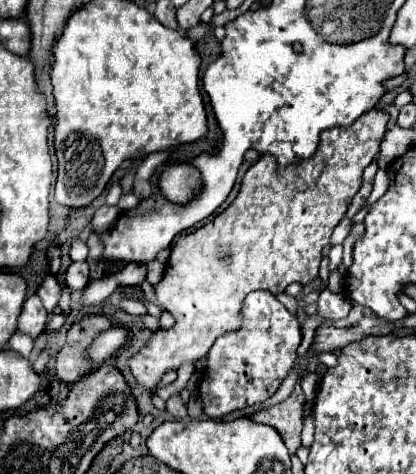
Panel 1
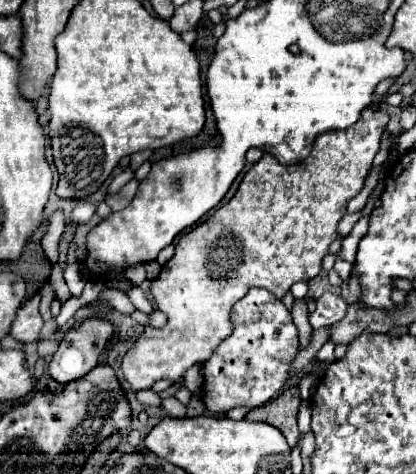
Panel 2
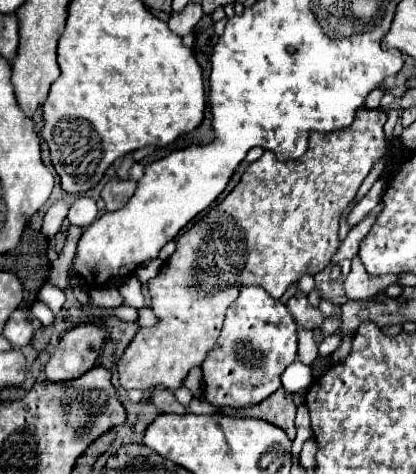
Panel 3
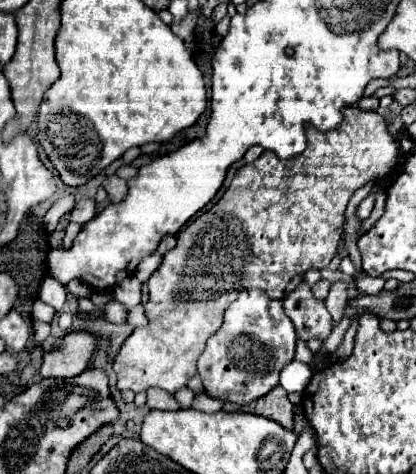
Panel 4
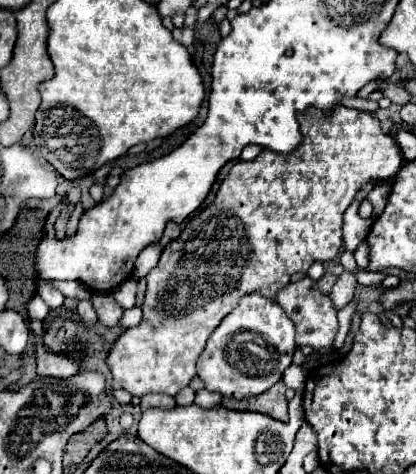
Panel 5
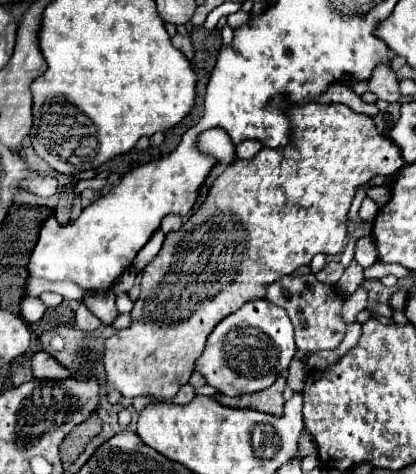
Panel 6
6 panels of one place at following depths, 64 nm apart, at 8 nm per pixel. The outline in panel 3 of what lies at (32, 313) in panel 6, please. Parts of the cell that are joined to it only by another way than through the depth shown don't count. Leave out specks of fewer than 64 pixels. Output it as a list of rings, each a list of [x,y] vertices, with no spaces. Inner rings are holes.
[[[36,302],[36,304],[32,306],[32,312],[34,312],[34,316],[36,316],[44,326],[50,326],[50,324],[54,322],[54,314],[52,314],[52,310],[50,310],[44,302]]]

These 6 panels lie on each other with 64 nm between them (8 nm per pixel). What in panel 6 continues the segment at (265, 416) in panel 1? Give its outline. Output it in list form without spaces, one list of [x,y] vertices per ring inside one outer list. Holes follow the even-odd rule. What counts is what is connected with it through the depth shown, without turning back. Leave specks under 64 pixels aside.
[[[278,376],[276,382],[266,388],[264,392],[256,392],[256,394],[244,394],[244,396],[236,396],[236,398],[228,398],[224,394],[216,394],[214,398],[230,408],[254,408],[260,412],[270,412],[270,414],[282,414],[284,408],[284,398],[282,392],[286,388],[286,376]]]

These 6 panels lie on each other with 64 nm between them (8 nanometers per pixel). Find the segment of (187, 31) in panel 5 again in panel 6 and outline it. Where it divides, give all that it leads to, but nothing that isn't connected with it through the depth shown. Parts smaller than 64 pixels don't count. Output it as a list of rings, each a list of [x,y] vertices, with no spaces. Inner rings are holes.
[[[176,34],[174,38],[172,38],[172,44],[188,58],[188,60],[192,60],[192,56],[194,56],[194,52],[192,52],[192,44],[190,44],[190,36],[186,34],[186,36],[180,36],[180,34]]]

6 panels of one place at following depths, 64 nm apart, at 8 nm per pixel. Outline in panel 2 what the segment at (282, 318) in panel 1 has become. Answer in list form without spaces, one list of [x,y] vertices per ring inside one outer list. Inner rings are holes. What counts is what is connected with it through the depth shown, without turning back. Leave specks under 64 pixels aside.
[[[250,288],[230,314],[232,334],[224,338],[204,362],[202,400],[210,412],[228,412],[236,406],[256,408],[282,390],[290,364],[298,354],[298,330],[290,310],[268,290]]]

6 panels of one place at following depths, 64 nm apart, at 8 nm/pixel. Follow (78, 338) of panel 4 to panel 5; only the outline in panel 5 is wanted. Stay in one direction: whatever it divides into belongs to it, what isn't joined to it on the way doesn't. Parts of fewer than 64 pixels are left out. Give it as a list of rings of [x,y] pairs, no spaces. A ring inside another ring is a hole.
[[[31,321],[30,329],[36,336],[36,372],[38,376],[50,378],[70,378],[78,372],[78,364],[70,356],[60,356],[48,352],[43,345],[45,334],[42,321]]]

